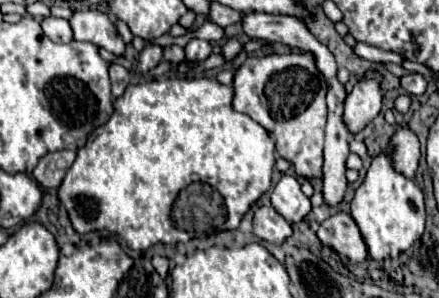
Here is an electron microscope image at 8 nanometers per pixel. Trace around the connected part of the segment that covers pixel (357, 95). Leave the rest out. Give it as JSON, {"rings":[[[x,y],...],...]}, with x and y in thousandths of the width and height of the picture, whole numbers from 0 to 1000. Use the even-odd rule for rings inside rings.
{"rings":[[[836,235],[831,255],[804,289],[786,329],[786,416],[795,443],[827,436],[872,356],[872,248],[863,235]]]}

